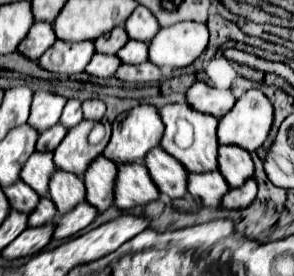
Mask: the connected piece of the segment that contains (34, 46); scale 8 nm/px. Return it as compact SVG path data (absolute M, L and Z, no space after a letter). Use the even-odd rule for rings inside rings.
M36 22L30 28L30 34L26 36L26 40L22 40L22 44L18 46L18 52L32 60L38 60L54 42L56 42L54 26L46 22Z

